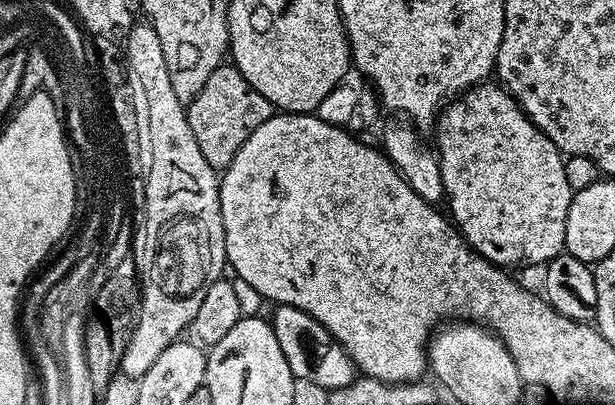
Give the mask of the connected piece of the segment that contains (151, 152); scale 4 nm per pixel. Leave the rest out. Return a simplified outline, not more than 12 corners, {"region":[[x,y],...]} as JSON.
{"region":[[152,23],[122,43],[146,149],[137,378],[228,258],[217,169]]}

